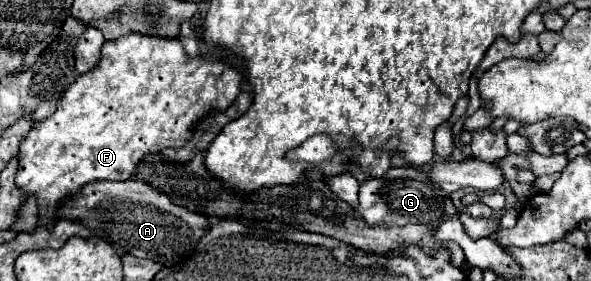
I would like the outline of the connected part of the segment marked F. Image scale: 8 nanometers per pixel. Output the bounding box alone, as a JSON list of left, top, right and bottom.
[16,34,242,226]

